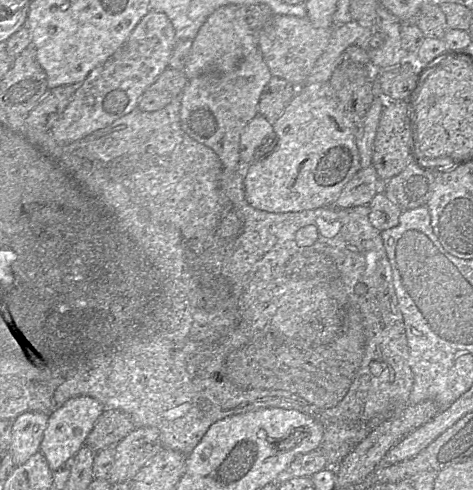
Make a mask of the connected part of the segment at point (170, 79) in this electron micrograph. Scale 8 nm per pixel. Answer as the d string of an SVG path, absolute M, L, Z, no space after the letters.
M168 67L145 91L139 101L138 108L145 112L164 108L182 93L187 82L188 79L183 70Z

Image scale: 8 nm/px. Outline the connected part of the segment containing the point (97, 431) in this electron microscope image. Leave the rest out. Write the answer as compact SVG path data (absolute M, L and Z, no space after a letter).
M105 410L96 420L85 444L95 452L114 446L135 429L131 417L122 410Z

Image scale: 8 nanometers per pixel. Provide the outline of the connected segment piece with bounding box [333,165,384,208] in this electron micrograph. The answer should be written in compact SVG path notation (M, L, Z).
M373 165L361 168L345 185L333 205L338 208L369 205L382 190L383 184Z

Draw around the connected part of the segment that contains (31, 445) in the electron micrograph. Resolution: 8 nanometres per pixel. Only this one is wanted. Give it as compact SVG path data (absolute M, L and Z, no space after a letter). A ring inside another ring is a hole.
M26 412L13 420L9 452L20 466L39 451L49 416L40 412Z

